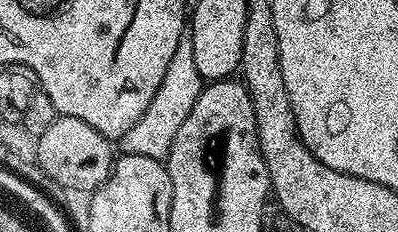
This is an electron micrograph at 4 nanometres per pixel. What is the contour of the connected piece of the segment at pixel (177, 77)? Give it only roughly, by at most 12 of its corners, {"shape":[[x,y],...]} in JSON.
{"shape":[[189,32],[145,114],[117,144],[166,161],[205,84]]}

